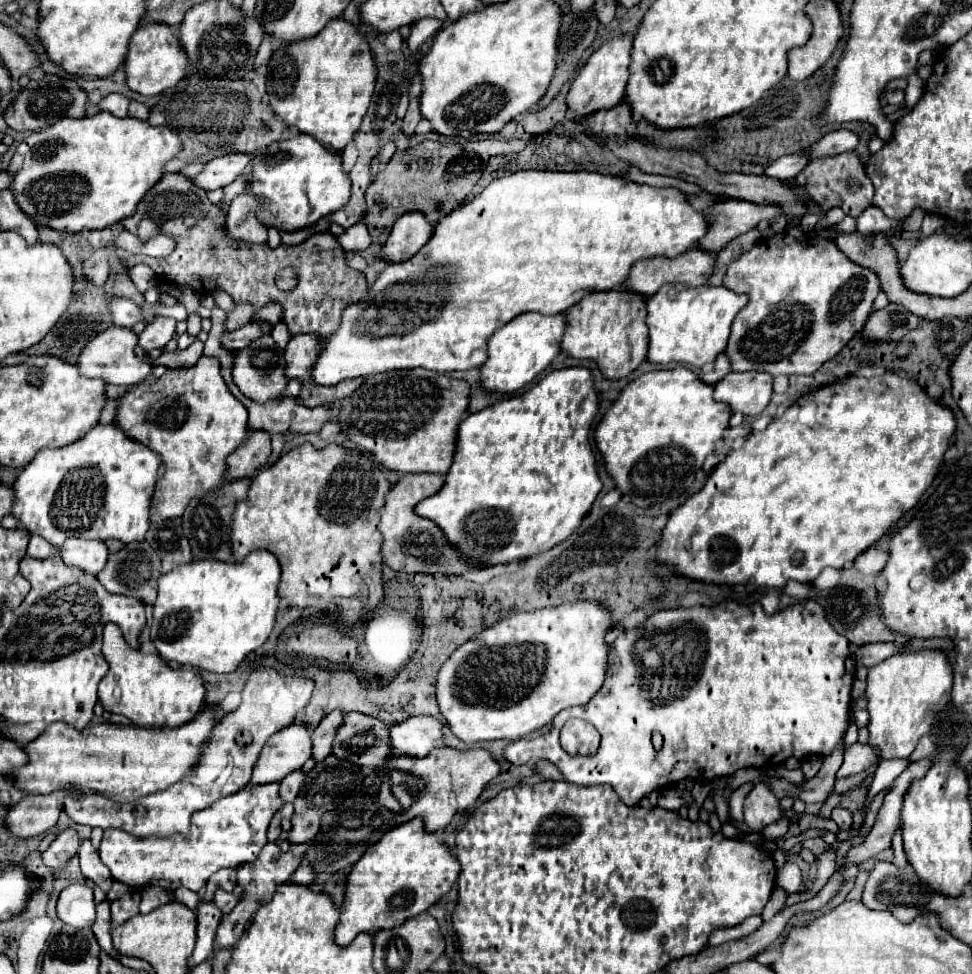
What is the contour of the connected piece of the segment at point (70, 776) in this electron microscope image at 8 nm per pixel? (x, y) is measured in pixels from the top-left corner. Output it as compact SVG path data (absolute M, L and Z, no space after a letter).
M214 704L210 708L204 708L190 722L186 722L186 726L178 726L174 730L166 730L162 726L158 728L142 728L134 724L120 726L120 724L110 724L110 722L90 726L84 730L76 730L64 722L56 722L48 726L46 732L42 732L36 740L32 740L26 746L30 762L24 768L14 770L12 776L16 784L30 794L50 794L54 790L74 786L82 792L88 792L88 790L100 792L114 802L136 802L142 796L162 792L170 788L174 782L180 782L182 778L186 778L186 774L190 774L190 770L198 766L198 754L202 754L202 746L206 746L214 726L218 726L218 720L222 720L220 706Z

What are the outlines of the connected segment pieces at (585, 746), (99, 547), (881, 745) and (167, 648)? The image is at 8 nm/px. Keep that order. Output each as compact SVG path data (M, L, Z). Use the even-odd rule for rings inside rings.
M568 720L562 728L560 742L570 755L592 755L597 751L600 734L584 720Z
M70 538L62 544L60 550L62 560L68 566L76 566L88 574L98 574L106 562L108 562L108 546L104 540L82 540L82 538Z
M942 650L900 652L868 670L868 744L878 748L882 760L908 758L920 738L932 730L938 712L942 712L950 702L952 674L952 664Z
M254 550L242 562L218 562L218 560L194 560L186 566L176 566L172 572L160 576L158 598L154 602L154 624L152 624L152 644L166 662L202 668L216 674L234 672L240 662L260 648L274 624L278 614L278 582L280 582L280 562L268 550Z

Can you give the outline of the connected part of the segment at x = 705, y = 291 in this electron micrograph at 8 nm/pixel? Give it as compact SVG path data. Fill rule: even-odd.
M666 284L662 286L654 296L648 298L648 318L646 324L650 328L650 350L648 360L652 364L688 364L692 368L702 368L704 364L714 364L718 354L726 350L726 342L730 340L730 326L738 314L746 306L748 298L742 294L736 294L728 290L726 286L698 286L688 288L682 284Z

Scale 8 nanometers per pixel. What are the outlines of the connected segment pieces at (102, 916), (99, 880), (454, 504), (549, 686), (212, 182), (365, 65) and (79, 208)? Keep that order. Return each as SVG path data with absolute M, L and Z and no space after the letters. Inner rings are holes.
M102 900L100 904L96 904L96 920L94 920L94 934L96 940L100 944L102 950L106 950L110 956L118 955L118 951L112 946L112 938L110 938L110 900Z
M90 838L82 840L80 850L78 850L78 856L80 856L80 868L82 868L84 878L94 880L94 884L100 886L102 890L110 890L110 886L112 886L110 872L106 870L106 866L102 866L102 862L98 858L98 852L92 846Z
M580 366L564 368L564 370L554 370L544 380L540 380L530 390L526 390L524 394L498 400L496 404L492 404L492 406L488 406L488 408L484 408L480 412L470 414L466 420L460 422L454 464L452 464L450 472L444 478L444 486L434 496L424 498L416 506L416 514L424 516L424 518L430 518L438 526L442 526L446 538L458 548L458 552L464 558L470 558L470 562L482 562L486 566L496 566L496 564L508 564L512 560L532 558L532 556L536 556L540 552L544 552L544 550L550 550L552 546L556 546L562 540L566 540L580 526L582 518L586 516L586 512L594 504L598 492L602 490L602 482L600 482L598 468L596 468L596 456L594 456L594 450L590 446L590 428L592 428L592 422L594 422L596 414L598 414L598 394L594 390L592 370L590 368L580 368Z
M578 600L578 602L568 602L562 606L556 606L556 608L542 608L542 610L534 610L534 612L512 614L512 616L506 616L504 620L496 622L494 626L482 630L478 636L470 638L470 642L462 644L438 672L436 698L440 704L440 712L446 718L446 724L464 742L480 742L480 740L512 740L514 742L514 740L526 738L530 732L540 730L542 726L550 724L554 720L554 716L558 712L562 712L564 708L586 704L602 688L602 682L606 680L606 666L610 664L610 644L606 642L606 634L610 632L610 628L612 628L612 618L610 618L610 608L606 604L594 602L594 600Z
M232 152L220 158L214 158L204 166L204 170L194 176L194 184L204 190L216 190L228 186L232 180L236 180L248 166L250 154L244 152Z
M334 18L320 34L282 44L282 50L272 52L266 76L270 106L288 126L296 126L324 146L342 152L368 110L376 72L372 50L358 26Z
M98 112L94 116L84 116L80 120L76 118L62 118L58 120L54 126L48 126L46 130L40 130L40 132L32 132L30 136L26 136L18 148L16 148L16 154L12 158L12 164L8 166L8 170L14 174L14 182L10 184L10 188L14 190L14 196L16 196L16 202L18 206L36 222L36 224L42 224L42 226L52 226L56 230L64 230L64 232L74 232L78 234L80 230L94 230L94 228L108 228L128 216L134 214L134 210L138 208L140 200L146 196L146 190L150 190L150 186L154 186L158 182L158 178L162 178L164 174L164 164L170 162L172 158L178 156L178 152L182 150L182 142L178 138L178 134L168 128L168 126L152 126L148 120L136 120L136 118L114 118L112 114L106 114L106 112Z

